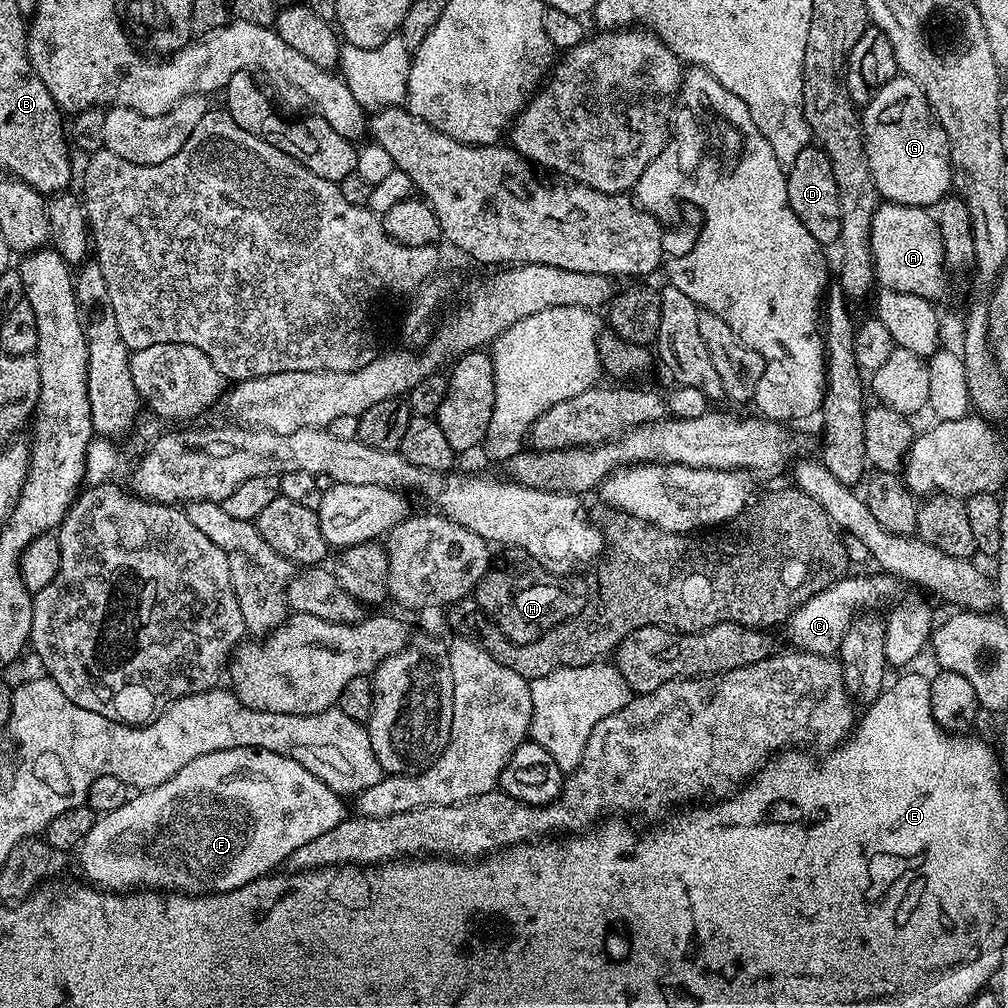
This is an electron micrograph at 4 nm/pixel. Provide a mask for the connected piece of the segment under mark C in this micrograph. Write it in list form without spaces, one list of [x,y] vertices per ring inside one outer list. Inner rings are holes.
[[[887,574],[852,575],[845,575],[844,579],[836,580],[826,590],[815,592],[805,604],[792,611],[786,621],[786,629],[788,628],[788,636],[792,639],[793,649],[835,657],[839,653],[842,638],[858,615],[858,610],[880,610],[876,608],[884,607],[887,609],[897,599],[895,596],[899,594],[900,588],[902,589],[901,581]]]

